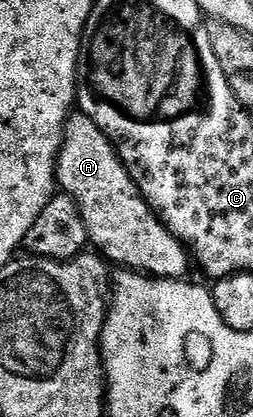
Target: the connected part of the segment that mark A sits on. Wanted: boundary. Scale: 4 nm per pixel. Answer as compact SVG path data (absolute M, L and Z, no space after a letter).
M81 110L71 111L69 118L66 119L66 129L62 132L62 149L58 152L58 170L56 173L56 184L59 189L65 195L69 196L71 200L76 202L76 206L80 210L80 214L84 218L84 226L86 227L86 234L91 245L95 244L97 251L101 253L103 257L111 265L119 264L117 267L122 270L129 270L131 272L138 272L144 276L152 276L156 280L174 280L181 281L186 275L185 272L192 268L192 261L187 253L187 250L178 239L164 227L158 220L158 215L153 212L148 206L148 202L140 194L138 187L132 182L132 178L128 174L124 165L122 165L121 158L118 157L118 153L114 151L113 143L108 137L105 136L96 126L96 122L92 122L92 118L88 118Z

